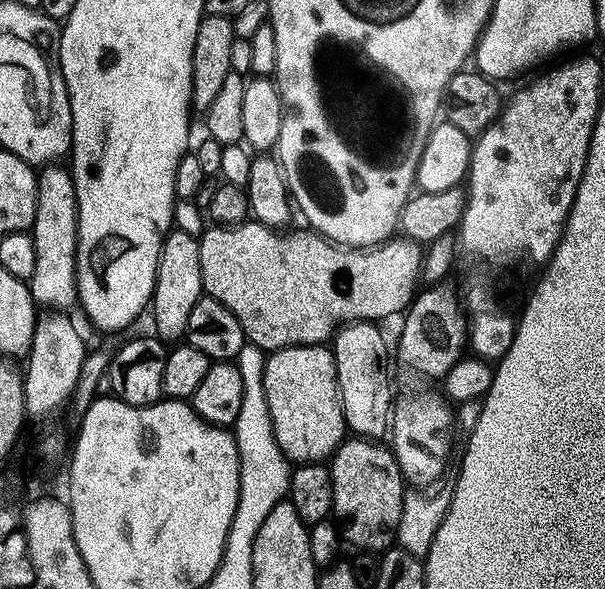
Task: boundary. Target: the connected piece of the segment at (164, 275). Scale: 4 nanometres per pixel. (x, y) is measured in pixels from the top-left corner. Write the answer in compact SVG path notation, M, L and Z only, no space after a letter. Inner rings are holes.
M169 231L164 237L164 245L160 247L156 285L150 301L150 316L152 312L152 320L156 323L155 335L165 342L179 341L186 330L186 322L190 322L190 310L194 310L203 292L199 239L190 234Z

